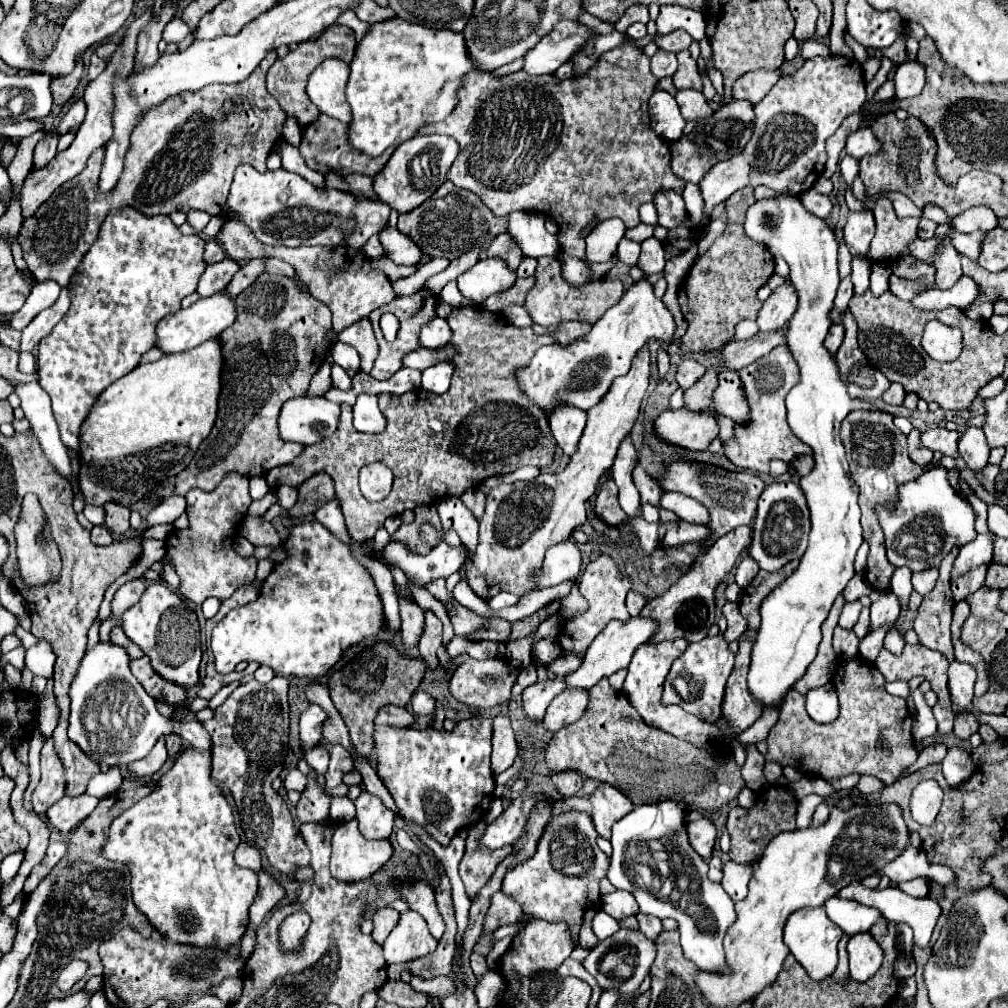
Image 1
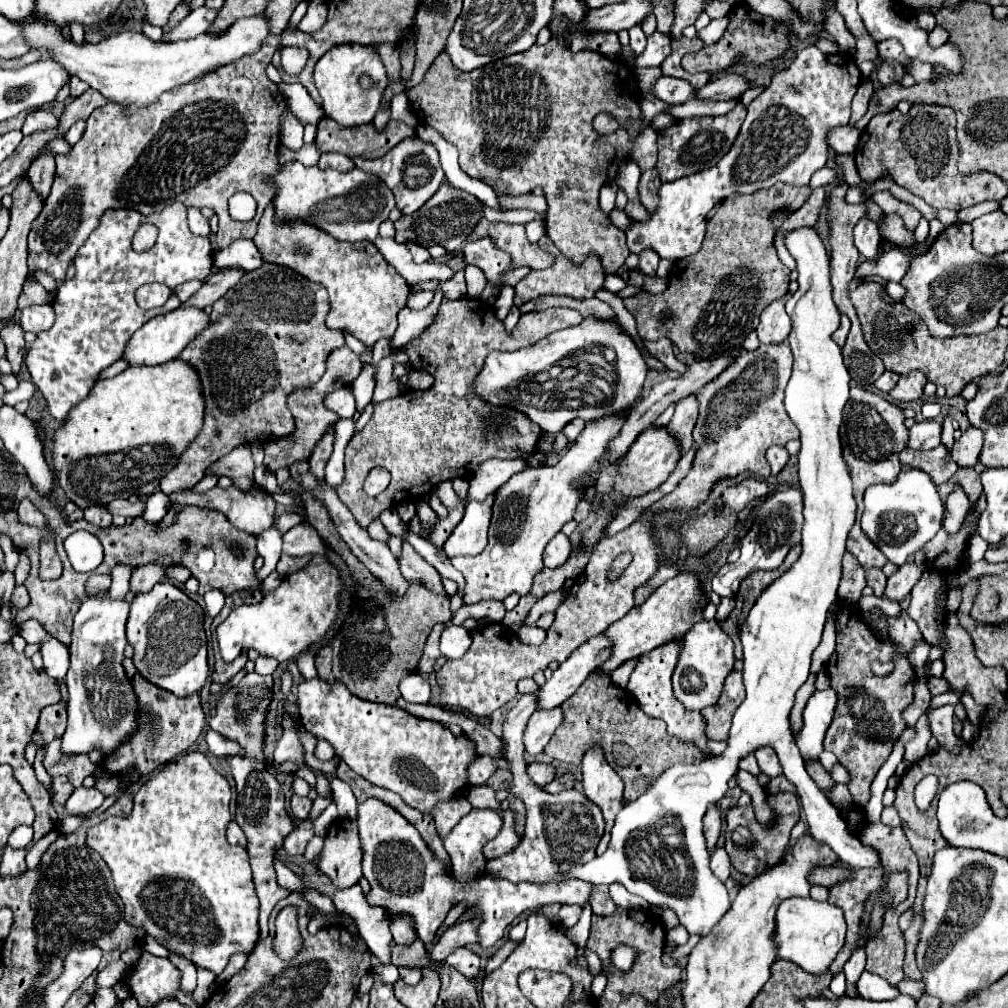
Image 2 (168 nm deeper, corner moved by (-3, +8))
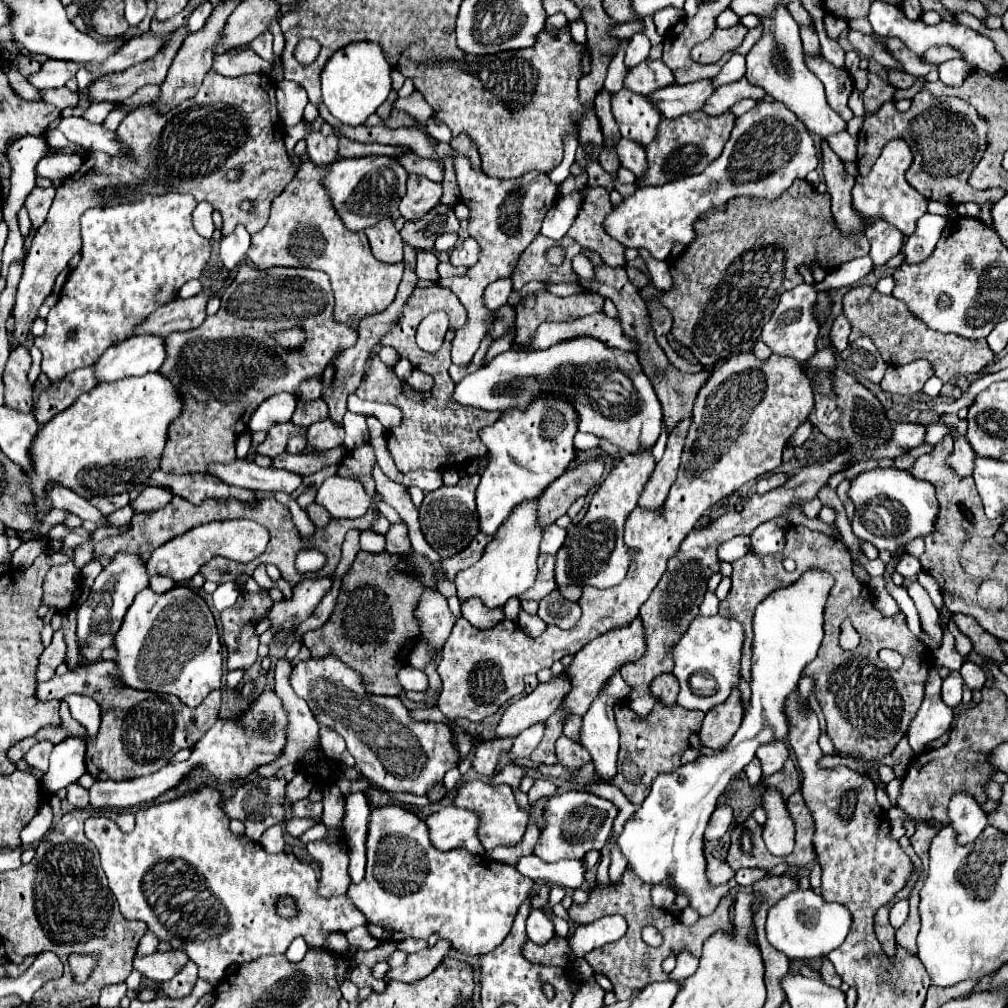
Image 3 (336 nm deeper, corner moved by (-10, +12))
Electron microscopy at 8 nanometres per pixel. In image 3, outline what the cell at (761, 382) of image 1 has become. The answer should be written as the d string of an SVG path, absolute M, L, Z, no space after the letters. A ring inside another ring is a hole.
M753 352L727 358L711 372L709 380L697 392L693 424L681 456L681 468L661 512L637 506L625 522L627 546L639 548L627 578L619 586L607 590L585 586L577 602L583 610L581 620L569 630L547 626L539 638L525 636L519 624L511 620L503 620L489 630L477 630L465 618L459 618L441 650L437 666L443 682L437 708L451 720L469 718L479 722L495 714L509 698L523 694L525 674L537 674L543 668L551 668L555 660L561 660L567 654L577 654L585 644L609 628L629 624L665 574L669 558L677 554L679 544L699 518L745 482L779 468L785 444L791 434L809 420L811 410L813 392L809 392L809 384L805 384L799 360L777 354L759 360Z

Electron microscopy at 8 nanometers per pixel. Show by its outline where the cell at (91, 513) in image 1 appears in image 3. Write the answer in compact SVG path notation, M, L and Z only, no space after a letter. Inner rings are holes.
M147 486L129 506L133 508L135 514L143 514L143 512L155 512L159 508L163 508L165 504L169 504L171 500L171 492L165 486Z

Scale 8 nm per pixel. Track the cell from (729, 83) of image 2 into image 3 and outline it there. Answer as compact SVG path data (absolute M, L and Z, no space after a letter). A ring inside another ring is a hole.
M699 80L691 84L671 84L669 88L661 88L649 96L657 100L657 108L665 112L665 118L675 118L681 114L691 114L703 110L705 102L717 88L711 80Z

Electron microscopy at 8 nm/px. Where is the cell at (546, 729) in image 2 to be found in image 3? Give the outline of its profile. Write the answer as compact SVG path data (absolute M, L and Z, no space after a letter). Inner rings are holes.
M539 722L539 724L533 724L531 728L527 728L525 732L521 732L517 738L515 738L515 744L513 744L513 750L509 752L511 758L527 758L531 756L531 752L539 746L539 742L543 740L543 734L545 734L545 724Z

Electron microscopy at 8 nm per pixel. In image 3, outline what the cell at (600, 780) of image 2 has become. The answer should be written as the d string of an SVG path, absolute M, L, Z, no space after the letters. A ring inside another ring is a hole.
M615 672L613 678L609 678L609 682L605 684L605 688L599 692L597 700L593 700L589 712L583 716L583 728L581 728L581 746L589 750L593 764L595 764L595 772L599 774L601 780L609 780L617 774L617 750L619 750L619 732L615 726L615 718L613 718L613 702L617 698L627 698L629 696L629 686L621 680L621 674Z

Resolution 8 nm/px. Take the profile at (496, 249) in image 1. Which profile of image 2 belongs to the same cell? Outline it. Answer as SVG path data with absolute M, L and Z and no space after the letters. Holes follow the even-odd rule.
M480 238L476 242L464 244L460 254L468 266L480 268L484 272L484 276L488 278L488 282L500 280L500 276L504 276L510 266L510 256L506 252L498 250L494 246L494 242L488 238Z

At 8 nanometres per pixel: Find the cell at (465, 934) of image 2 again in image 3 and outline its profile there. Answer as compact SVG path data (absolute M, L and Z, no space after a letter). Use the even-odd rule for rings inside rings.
M439 940L431 948L409 954L405 966L389 968L387 978L389 980L403 980L403 982L421 980L421 978L429 976L429 972L433 972L449 952L451 952L451 942L449 940Z

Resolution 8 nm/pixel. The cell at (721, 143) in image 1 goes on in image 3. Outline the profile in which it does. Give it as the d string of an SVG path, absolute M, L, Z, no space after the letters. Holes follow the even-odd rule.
M731 110L723 112L721 116L709 116L705 112L693 112L683 114L671 120L661 120L661 132L657 134L657 140L645 148L647 160L649 160L649 172L637 180L639 186L659 186L667 184L691 174L699 174L717 160L729 140L729 134L735 126L735 114Z

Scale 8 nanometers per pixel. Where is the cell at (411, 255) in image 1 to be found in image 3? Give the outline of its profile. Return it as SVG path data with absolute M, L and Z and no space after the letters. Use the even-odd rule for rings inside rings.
M419 250L417 252L417 276L421 278L421 280L437 280L439 276L437 276L437 264L439 264L439 260L435 258L435 254L433 252L427 252L427 250Z

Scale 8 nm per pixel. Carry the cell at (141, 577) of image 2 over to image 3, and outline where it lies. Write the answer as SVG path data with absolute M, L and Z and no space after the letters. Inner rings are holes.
M227 520L227 522L209 522L197 528L191 528L189 532L165 542L157 550L153 550L151 558L147 560L147 576L167 576L173 578L175 582L185 582L191 580L199 568L211 560L213 556L225 556L235 562L251 562L259 554L265 552L265 546L269 542L269 532L253 520Z

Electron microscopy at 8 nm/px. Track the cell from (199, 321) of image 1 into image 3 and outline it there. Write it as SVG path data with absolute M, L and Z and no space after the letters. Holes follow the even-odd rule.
M155 334L129 336L125 344L115 344L93 364L99 382L119 380L127 376L143 376L157 372L167 358L165 338Z

